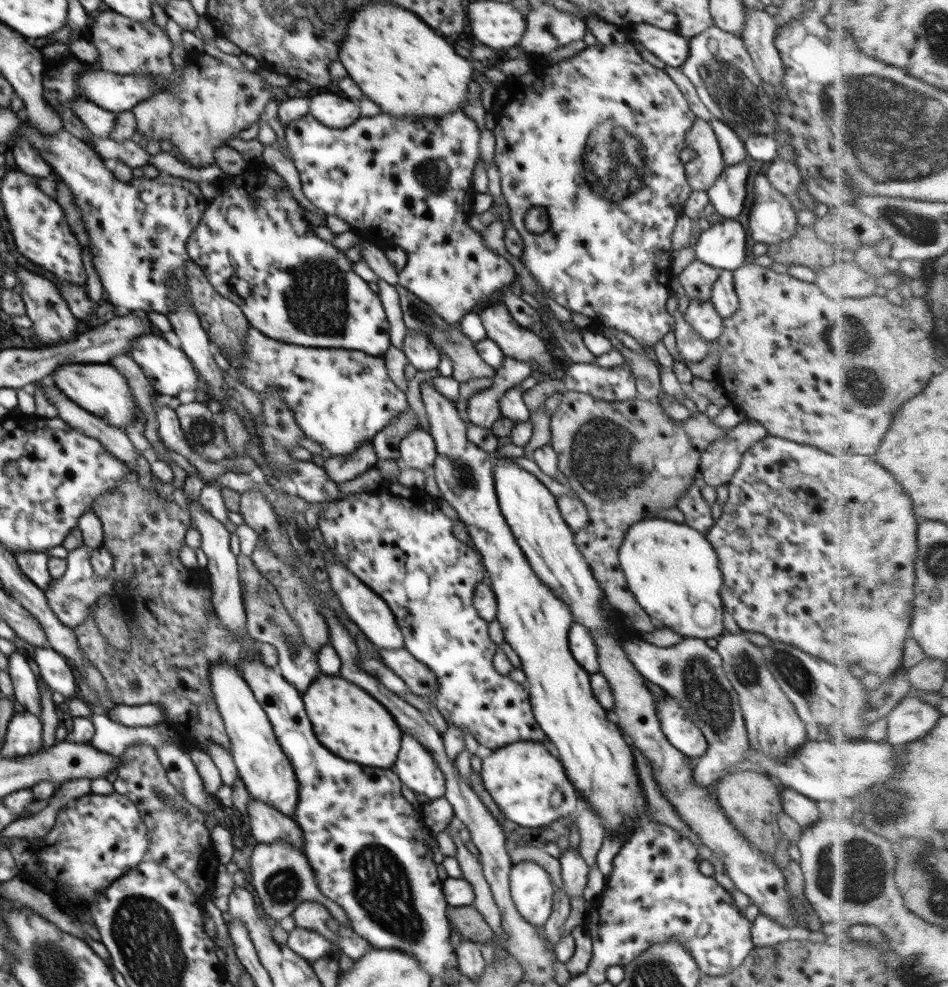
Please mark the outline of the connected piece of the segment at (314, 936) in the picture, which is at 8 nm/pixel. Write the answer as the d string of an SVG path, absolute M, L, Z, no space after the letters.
M296 927L289 932L286 945L312 964L331 952L332 943L318 932Z

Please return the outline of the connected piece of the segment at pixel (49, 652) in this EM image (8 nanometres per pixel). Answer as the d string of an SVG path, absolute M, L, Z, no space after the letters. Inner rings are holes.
M47 645L35 647L33 658L51 690L60 692L65 699L72 699L74 692L78 692L78 678L70 662Z

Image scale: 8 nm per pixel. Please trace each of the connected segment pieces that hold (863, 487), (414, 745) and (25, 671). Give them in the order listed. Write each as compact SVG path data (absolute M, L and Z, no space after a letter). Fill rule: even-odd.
M767 434L764 438L762 438L762 440L758 440L758 442L752 444L752 446L743 454L740 466L736 469L736 472L732 475L732 478L729 480L727 485L729 495L727 501L723 505L722 515L720 516L720 519L718 519L718 521L716 521L710 527L710 530L704 534L705 537L710 541L713 549L716 551L719 560L719 567L724 583L721 597L725 610L732 614L734 620L742 630L760 632L760 634L766 635L772 641L780 641L781 643L795 646L796 648L802 649L802 652L807 652L812 656L817 656L820 660L833 662L838 665L852 665L860 672L865 673L870 679L874 681L874 683L888 684L890 680L897 676L901 666L904 666L905 648L907 645L907 640L912 634L913 614L915 600L917 599L917 560L919 557L919 546L921 545L919 543L921 519L916 518L914 500L912 500L912 496L910 496L910 494L908 494L904 488L902 488L902 484L896 480L896 476L894 476L894 474L892 474L888 468L884 468L882 464L878 464L878 462L876 462L876 456L859 455L854 454L853 452L850 452L850 454L826 454L826 452L823 450L812 448L812 446L808 446L808 444L797 443L791 440L781 439L777 436ZM810 480L812 480L812 484L814 484L814 488L816 488L814 496L816 496L816 500L818 500L814 506L808 506L808 504L804 502L804 494L802 494L804 486L806 486L806 484L810 484Z
M403 732L401 748L392 769L400 778L401 783L415 794L425 794L430 800L436 800L446 793L446 778L440 772L438 763L430 752L426 752L426 748L414 736L410 736L406 732Z
M16 651L8 659L8 674L13 682L15 700L23 705L28 713L40 719L40 713L42 711L41 695L38 692L38 684L36 683L34 672L28 665L27 657Z

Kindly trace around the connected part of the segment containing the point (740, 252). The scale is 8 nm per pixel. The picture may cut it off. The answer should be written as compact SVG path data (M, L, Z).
M723 217L701 232L694 252L699 262L734 272L746 260L746 232L736 218Z

